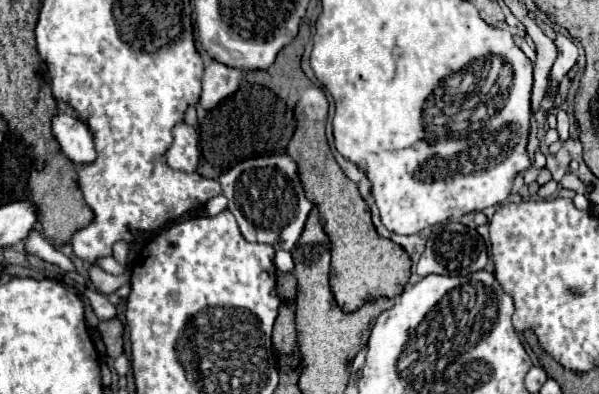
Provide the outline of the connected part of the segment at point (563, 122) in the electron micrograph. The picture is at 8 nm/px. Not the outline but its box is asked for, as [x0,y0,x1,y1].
[556,109,570,141]

